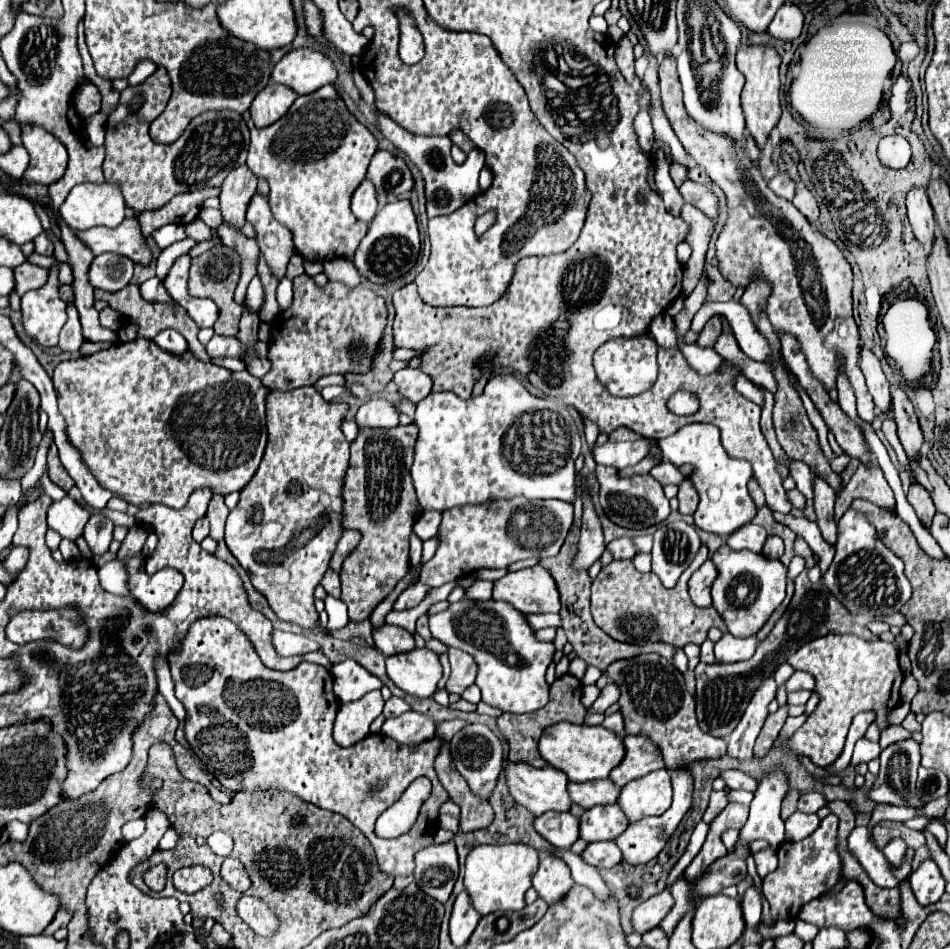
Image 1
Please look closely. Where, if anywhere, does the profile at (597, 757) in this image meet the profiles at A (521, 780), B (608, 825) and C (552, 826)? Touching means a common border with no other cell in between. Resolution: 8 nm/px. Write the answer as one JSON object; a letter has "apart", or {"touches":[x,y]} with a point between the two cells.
{"A":{"touches":[560,770]},"B":"apart","C":"apart"}

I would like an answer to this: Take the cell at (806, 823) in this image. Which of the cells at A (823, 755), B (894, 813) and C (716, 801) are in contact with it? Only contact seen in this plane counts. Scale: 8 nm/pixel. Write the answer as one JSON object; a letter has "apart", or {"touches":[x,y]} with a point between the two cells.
{"A":"apart","B":"apart","C":"apart"}

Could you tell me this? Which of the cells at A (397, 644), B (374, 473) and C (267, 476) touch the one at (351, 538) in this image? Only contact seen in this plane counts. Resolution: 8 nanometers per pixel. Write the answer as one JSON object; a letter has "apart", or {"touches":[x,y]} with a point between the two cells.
{"A":"apart","B":{"touches":[354,547]},"C":{"touches":[334,548]}}

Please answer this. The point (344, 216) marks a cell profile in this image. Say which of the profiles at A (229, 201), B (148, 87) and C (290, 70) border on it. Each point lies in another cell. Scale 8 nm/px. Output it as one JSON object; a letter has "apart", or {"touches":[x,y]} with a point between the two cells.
{"A":{"touches":[251,171]},"B":{"touches":[248,147]},"C":{"touches":[316,89]}}

